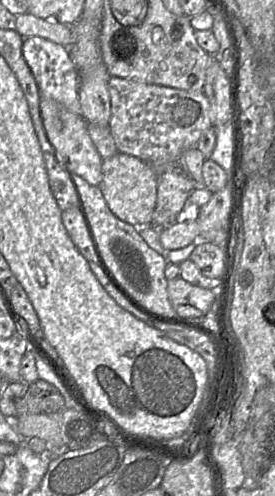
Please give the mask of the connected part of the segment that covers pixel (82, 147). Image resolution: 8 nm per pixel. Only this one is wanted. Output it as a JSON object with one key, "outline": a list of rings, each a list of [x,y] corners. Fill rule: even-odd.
{"outline":[[[41,97],[40,115],[47,138],[55,149],[59,164],[70,174],[77,174],[93,186],[102,181],[103,159],[98,153],[87,131],[87,123],[82,115],[72,113],[52,99]]]}

